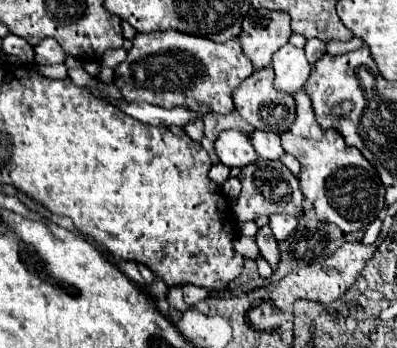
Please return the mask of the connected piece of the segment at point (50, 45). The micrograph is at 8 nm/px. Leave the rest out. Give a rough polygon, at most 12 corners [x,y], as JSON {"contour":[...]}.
{"contour":[[40,39],[34,45],[38,65],[62,63],[66,53],[56,39]]}

